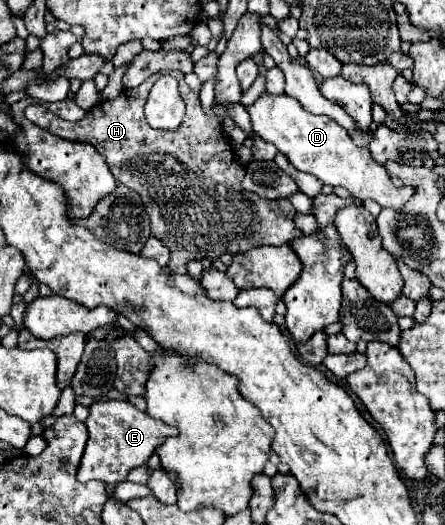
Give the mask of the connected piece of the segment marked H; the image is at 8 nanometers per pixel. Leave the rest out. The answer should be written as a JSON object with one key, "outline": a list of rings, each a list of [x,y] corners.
{"outline":[[[184,81],[178,85],[180,87],[180,95],[186,103],[186,117],[180,125],[180,129],[176,131],[156,131],[146,123],[144,117],[144,103],[146,103],[146,95],[150,91],[150,83],[142,83],[136,89],[124,89],[116,99],[108,101],[100,101],[98,105],[94,105],[84,119],[80,121],[66,121],[50,111],[46,111],[42,105],[30,105],[26,107],[26,117],[36,123],[38,127],[64,137],[64,139],[72,139],[72,141],[84,141],[96,147],[96,151],[106,159],[110,173],[114,175],[114,179],[130,189],[134,189],[140,197],[142,203],[146,207],[148,219],[150,219],[150,229],[152,235],[162,241],[172,257],[168,263],[168,269],[172,273],[188,273],[186,263],[190,259],[218,259],[222,253],[246,253],[254,247],[262,247],[262,245],[286,245],[290,241],[294,241],[296,237],[302,237],[302,231],[296,227],[294,217],[296,217],[296,209],[292,207],[292,203],[288,199],[280,199],[280,201],[264,201],[262,197],[256,197],[254,193],[248,193],[240,181],[244,177],[244,165],[236,161],[234,157],[234,149],[228,143],[228,137],[222,131],[222,121],[220,117],[212,121],[212,117],[208,117],[202,111],[198,93],[192,91]]]}

